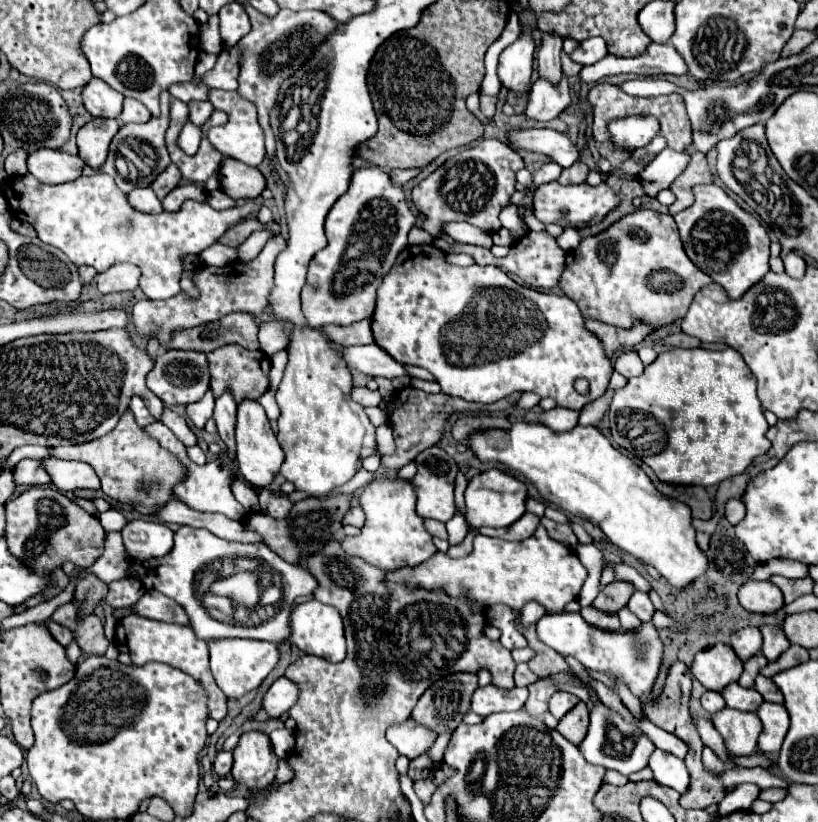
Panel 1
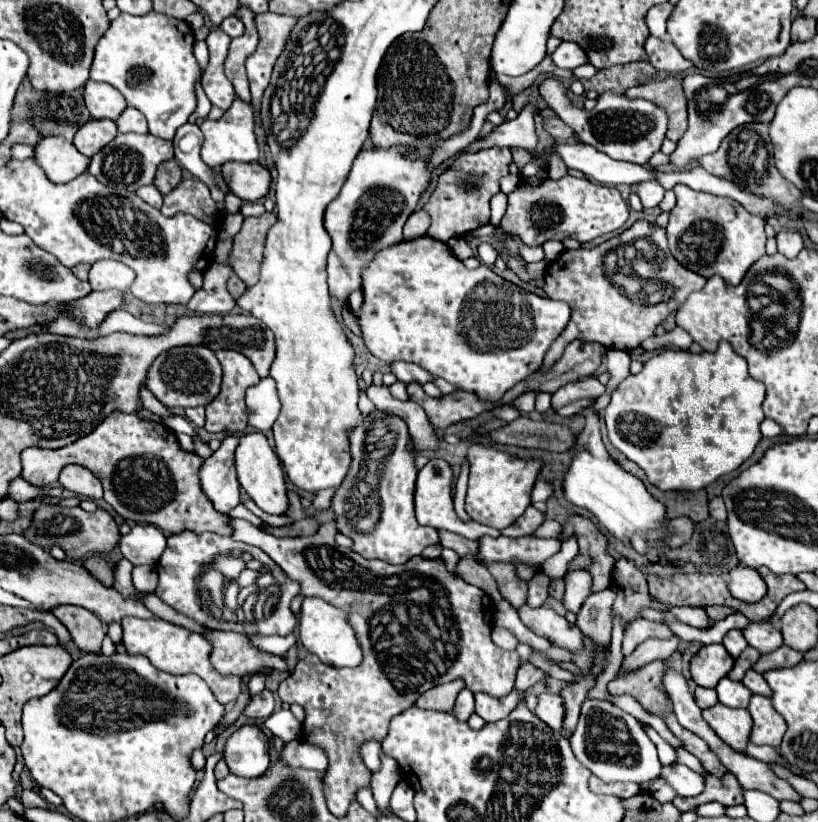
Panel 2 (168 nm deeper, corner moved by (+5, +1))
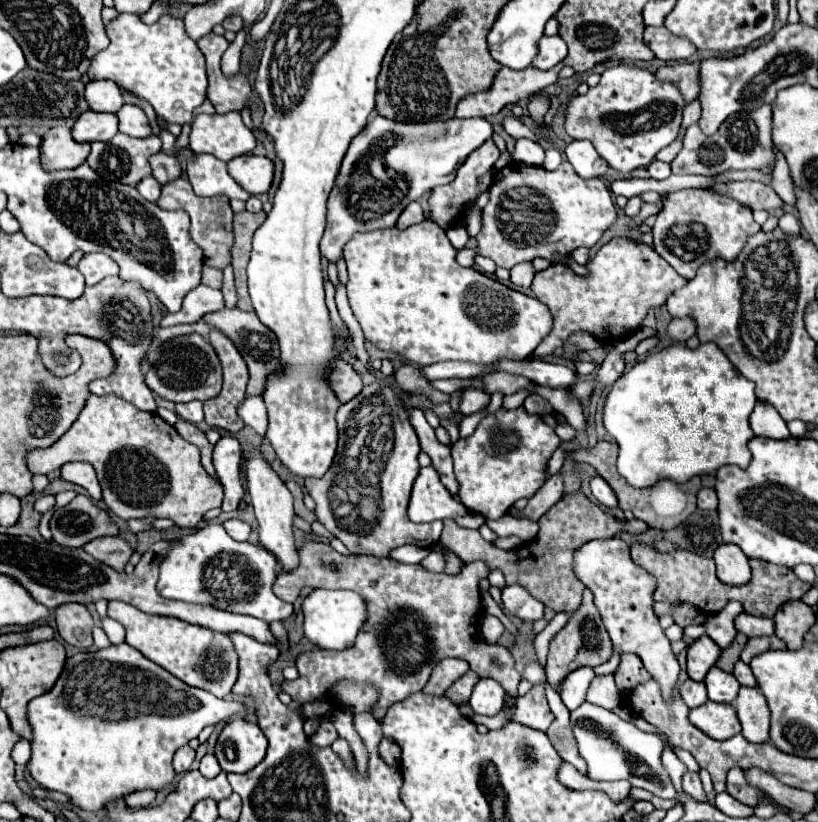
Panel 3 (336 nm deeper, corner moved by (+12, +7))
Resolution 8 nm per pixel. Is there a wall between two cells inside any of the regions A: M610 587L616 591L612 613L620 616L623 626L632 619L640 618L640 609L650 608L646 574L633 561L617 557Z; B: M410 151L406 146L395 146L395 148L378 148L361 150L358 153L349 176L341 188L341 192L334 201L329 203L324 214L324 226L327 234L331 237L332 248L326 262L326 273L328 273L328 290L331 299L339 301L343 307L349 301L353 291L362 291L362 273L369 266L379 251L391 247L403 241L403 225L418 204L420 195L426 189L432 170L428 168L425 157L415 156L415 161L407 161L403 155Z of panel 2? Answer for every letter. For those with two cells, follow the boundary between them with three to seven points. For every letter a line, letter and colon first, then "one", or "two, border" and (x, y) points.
A: one
B: one

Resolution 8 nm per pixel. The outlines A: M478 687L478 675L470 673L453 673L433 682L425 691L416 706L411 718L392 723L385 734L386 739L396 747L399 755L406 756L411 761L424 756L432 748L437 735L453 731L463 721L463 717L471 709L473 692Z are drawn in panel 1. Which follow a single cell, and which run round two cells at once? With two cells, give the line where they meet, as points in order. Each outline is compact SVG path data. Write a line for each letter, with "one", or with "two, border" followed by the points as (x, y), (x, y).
A: two, border (411, 717), (418, 723), (430, 727), (437, 734)

